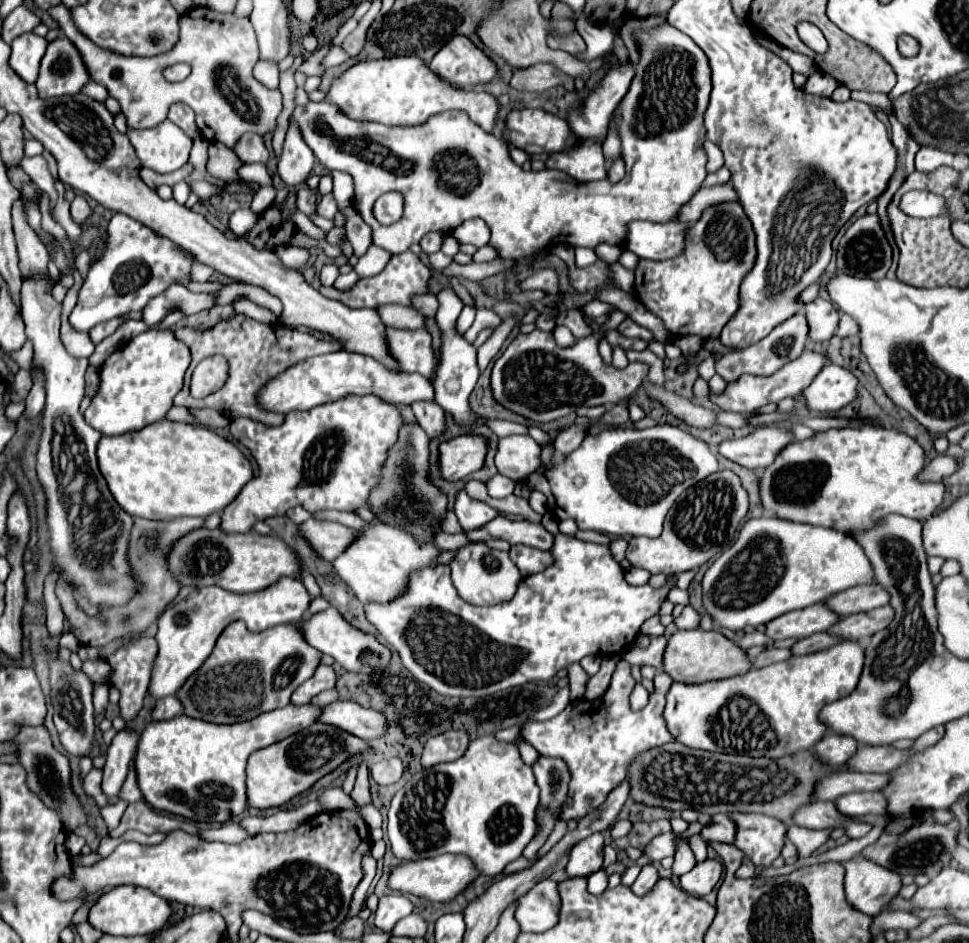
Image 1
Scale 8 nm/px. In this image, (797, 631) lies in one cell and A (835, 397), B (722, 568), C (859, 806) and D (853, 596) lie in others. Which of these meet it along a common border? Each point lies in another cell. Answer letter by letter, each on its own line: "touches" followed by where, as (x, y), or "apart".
A: apart
B: touches (793, 609)
C: apart
D: touches (830, 611)

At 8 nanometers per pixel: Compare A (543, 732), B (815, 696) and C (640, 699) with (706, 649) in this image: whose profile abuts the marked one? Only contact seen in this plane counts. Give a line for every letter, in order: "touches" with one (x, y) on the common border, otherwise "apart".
A: touches (667, 674)
B: touches (711, 680)
C: apart

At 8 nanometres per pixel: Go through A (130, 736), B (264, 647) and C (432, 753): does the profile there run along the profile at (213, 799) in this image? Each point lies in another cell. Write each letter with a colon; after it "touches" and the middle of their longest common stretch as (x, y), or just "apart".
A: touches (136, 745)
B: touches (233, 723)
C: apart

